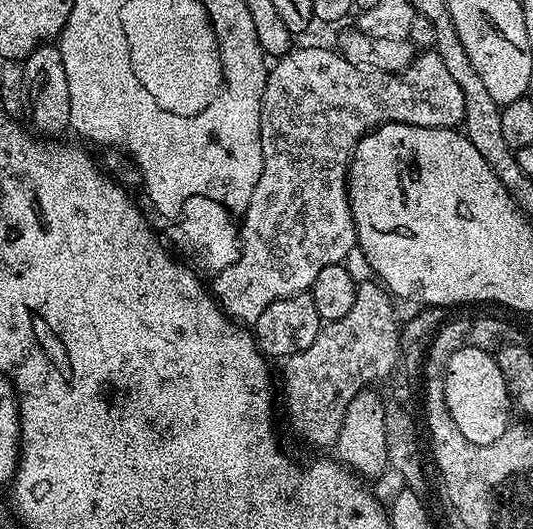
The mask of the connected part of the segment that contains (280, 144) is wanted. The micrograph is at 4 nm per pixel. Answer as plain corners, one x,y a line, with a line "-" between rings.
292,47
290,52
278,57
270,65
266,75
267,81
263,87
261,98
261,154
263,155
263,169
261,178
257,178
257,186
253,190
253,198
249,202
246,212
241,216
239,228
239,257
233,266
214,273
212,284
209,284
218,305
231,317
232,320
243,326
254,325
257,318
261,318
261,310
269,306
273,301
283,296
297,296
306,293
313,286
313,278
325,266
330,264
342,264
347,255
357,247
355,238
355,223
351,213
351,199
347,197
347,169
351,166
351,153
355,151
361,137
367,135
373,128
384,126
406,126
408,128
454,128
458,129
463,123
465,114
465,94
461,94
461,86
445,70
439,53
434,50
423,50
416,55
415,63
406,68
404,72
373,72
358,64
351,64
340,56
338,51
327,48
298,48

